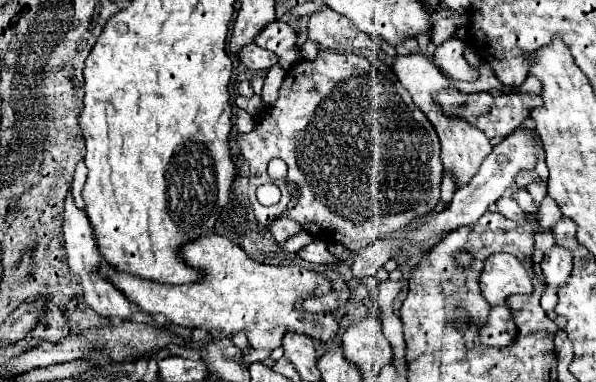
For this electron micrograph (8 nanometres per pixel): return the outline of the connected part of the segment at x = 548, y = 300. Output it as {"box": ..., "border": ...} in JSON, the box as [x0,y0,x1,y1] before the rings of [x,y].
{"box":[541,287,557,311],"border":[[[547,287],[545,293],[541,295],[541,307],[551,311],[551,309],[555,309],[555,305],[557,305],[557,291],[553,287]]]}

